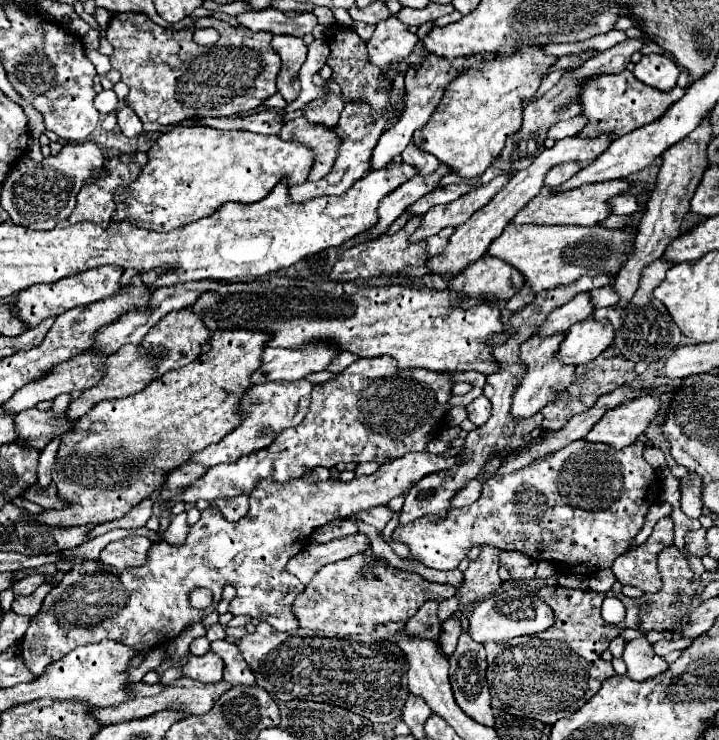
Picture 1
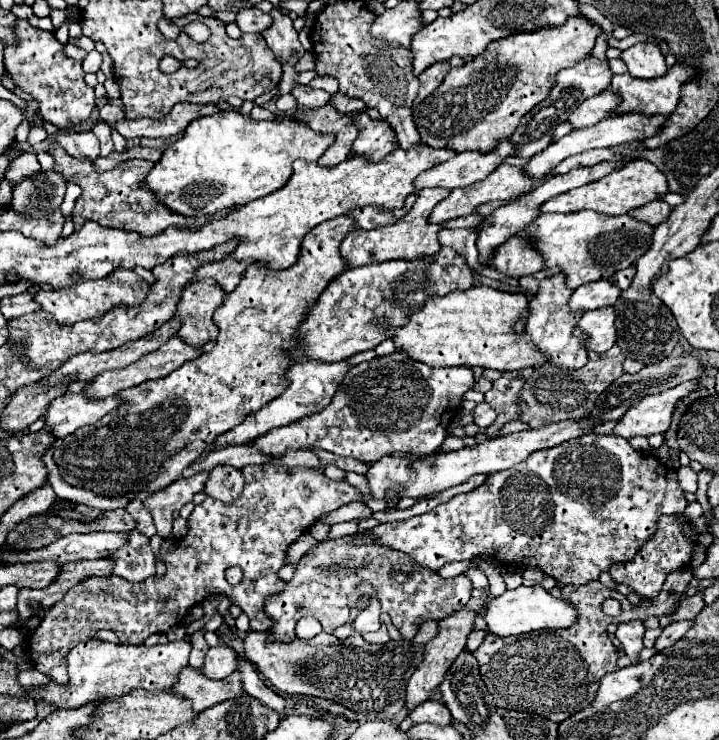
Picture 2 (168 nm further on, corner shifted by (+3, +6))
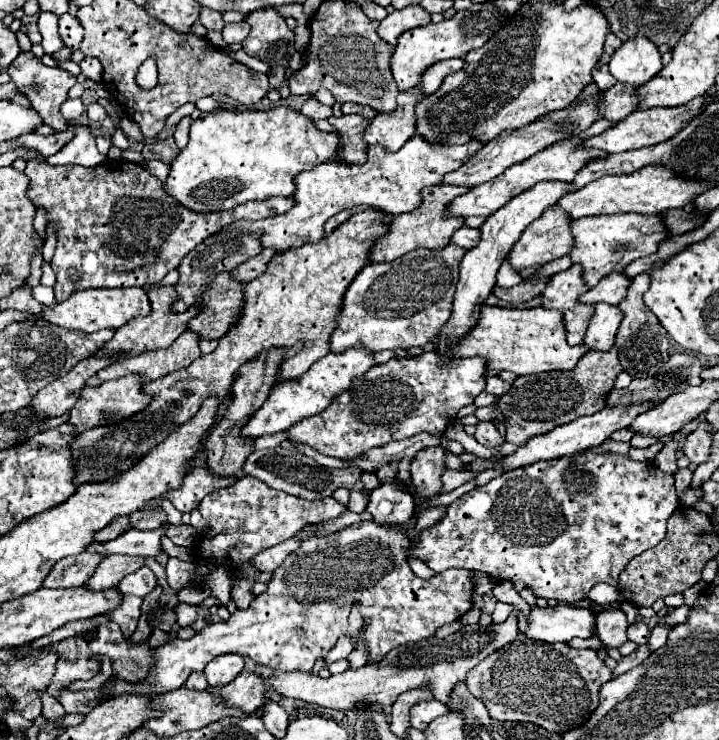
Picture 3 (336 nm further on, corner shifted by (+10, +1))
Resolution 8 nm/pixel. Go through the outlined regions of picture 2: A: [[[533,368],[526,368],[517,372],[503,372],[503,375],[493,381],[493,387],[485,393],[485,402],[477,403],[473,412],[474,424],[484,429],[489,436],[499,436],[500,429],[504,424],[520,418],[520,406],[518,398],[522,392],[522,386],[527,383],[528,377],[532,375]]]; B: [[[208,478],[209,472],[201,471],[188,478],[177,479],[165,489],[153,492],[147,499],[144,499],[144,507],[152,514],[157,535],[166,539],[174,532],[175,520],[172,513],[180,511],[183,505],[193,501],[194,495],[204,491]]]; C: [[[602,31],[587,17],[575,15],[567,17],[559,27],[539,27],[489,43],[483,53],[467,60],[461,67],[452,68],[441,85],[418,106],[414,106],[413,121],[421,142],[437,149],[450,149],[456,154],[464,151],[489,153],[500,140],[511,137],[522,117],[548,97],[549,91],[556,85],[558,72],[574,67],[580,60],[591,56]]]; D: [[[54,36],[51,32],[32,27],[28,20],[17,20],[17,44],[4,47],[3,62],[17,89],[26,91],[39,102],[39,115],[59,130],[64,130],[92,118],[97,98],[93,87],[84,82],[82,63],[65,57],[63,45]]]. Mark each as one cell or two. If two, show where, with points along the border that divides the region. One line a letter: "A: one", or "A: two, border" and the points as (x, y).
A: two, border (485, 401), (496, 414), (494, 420), (485, 428)
B: one
C: one
D: one

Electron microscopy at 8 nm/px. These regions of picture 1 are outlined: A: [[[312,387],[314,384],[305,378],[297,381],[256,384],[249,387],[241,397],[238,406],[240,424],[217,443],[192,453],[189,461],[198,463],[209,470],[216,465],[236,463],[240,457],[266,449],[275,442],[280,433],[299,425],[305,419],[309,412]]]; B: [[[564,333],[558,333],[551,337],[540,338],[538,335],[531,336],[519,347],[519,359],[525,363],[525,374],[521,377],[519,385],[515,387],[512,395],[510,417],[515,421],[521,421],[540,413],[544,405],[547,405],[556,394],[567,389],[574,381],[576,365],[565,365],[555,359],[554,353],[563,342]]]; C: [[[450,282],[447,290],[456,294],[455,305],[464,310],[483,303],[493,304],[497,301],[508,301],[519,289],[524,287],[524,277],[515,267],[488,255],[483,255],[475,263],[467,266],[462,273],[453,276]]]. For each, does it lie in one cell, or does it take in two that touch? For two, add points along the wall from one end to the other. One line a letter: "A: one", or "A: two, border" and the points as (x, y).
A: one
B: one
C: one

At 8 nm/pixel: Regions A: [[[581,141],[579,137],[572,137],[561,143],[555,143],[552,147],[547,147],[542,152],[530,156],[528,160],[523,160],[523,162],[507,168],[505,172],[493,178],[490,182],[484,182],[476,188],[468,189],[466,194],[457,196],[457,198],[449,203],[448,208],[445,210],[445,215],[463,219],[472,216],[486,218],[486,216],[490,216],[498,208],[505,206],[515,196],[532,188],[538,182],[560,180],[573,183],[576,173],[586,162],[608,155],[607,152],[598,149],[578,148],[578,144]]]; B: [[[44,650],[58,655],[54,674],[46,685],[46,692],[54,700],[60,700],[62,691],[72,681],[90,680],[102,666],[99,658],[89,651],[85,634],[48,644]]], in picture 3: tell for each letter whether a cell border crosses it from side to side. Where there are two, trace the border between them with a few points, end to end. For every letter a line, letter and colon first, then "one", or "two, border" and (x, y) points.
A: one
B: one

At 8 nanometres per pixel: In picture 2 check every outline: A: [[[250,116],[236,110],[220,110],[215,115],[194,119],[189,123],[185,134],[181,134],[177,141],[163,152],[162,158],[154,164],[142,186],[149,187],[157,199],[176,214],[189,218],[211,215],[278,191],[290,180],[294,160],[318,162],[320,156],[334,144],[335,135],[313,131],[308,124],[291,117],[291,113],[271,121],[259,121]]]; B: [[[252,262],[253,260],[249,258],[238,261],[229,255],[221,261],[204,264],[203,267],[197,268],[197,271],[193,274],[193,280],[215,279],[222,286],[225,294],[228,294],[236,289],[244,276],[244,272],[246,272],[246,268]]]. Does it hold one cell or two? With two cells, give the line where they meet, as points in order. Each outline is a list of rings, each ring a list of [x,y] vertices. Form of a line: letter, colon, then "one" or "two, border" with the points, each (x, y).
A: one
B: one

